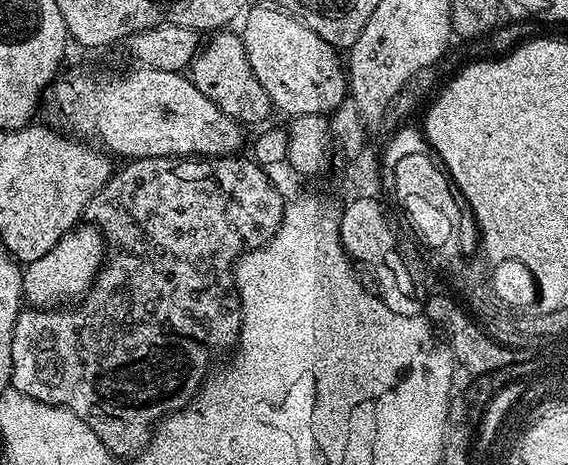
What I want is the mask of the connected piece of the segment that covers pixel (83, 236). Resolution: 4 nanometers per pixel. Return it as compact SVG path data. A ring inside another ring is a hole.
M77 226L67 232L42 258L30 262L23 269L24 300L33 308L68 306L79 301L100 275L106 259L106 245L100 229Z

